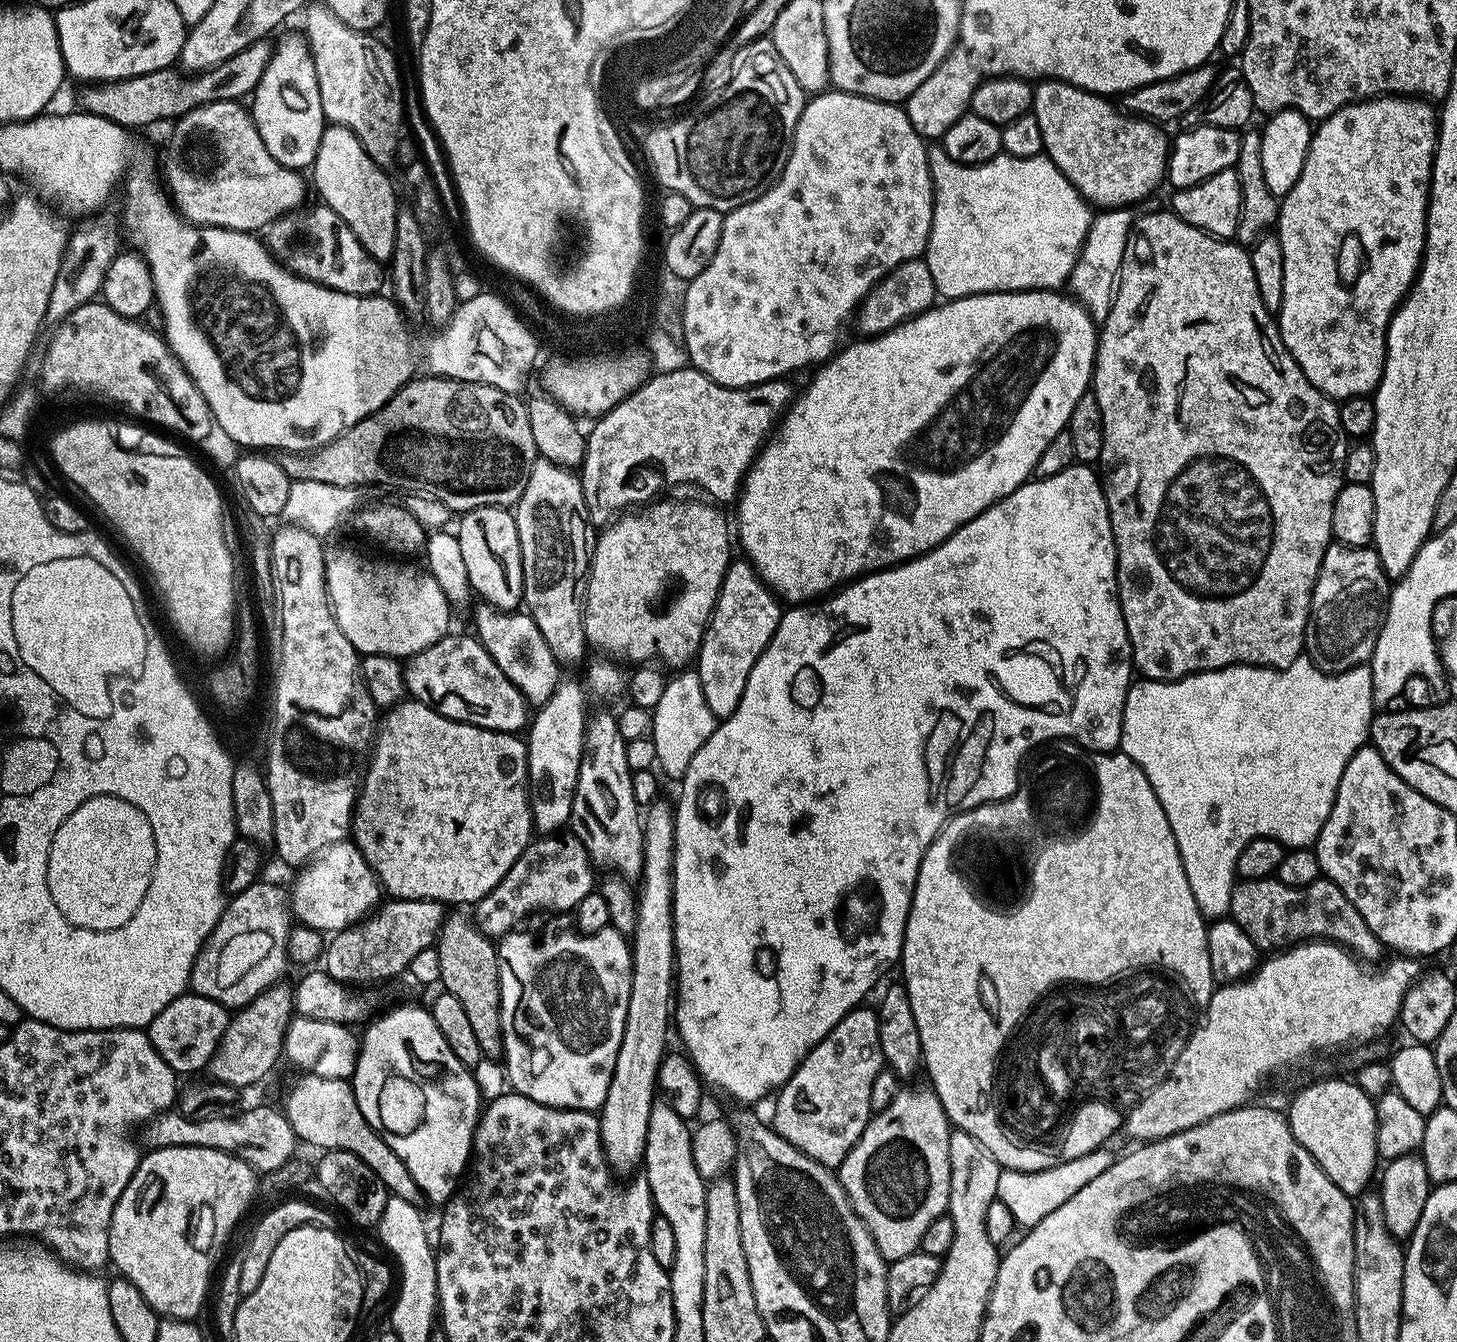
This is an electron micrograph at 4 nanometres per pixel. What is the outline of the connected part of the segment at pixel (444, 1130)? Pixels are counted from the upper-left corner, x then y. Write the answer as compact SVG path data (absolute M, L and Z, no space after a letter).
M400 1004L376 1018L368 1024L373 1023L365 1030L364 1036L362 1032L360 1053L356 1056L356 1069L350 1081L354 1098L358 1098L358 1110L362 1110L362 1118L370 1122L386 1146L402 1158L425 1201L429 1205L443 1206L456 1195L472 1159L472 1139L482 1113L478 1082L473 1069L462 1066L462 1062L454 1058L454 1050L446 1046L446 1038L442 1038L442 1030L438 1030L427 1007Z

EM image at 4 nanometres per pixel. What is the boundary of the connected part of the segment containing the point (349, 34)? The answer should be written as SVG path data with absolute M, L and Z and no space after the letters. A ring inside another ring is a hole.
M316 2L316 4L309 3L307 7L303 9L302 17L304 16L304 28L302 27L302 35L305 40L308 41L308 49L312 55L312 61L314 62L314 74L318 78L318 94L322 94L322 110L324 111L324 119L328 124L337 124L342 126L346 130L350 130L358 138L358 142L362 142L362 146L366 150L366 154L370 154L372 161L381 166L391 165L396 158L396 147L402 137L401 126L405 123L405 107L406 107L406 93L400 89L400 72L396 69L396 60L392 57L392 52L383 44L380 40L375 40L375 35L367 32L359 32L354 30L350 26L346 26L346 22L342 22L340 18L335 16L327 6L322 2Z

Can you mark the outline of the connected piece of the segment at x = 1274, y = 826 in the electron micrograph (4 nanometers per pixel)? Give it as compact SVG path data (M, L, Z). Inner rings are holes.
M1304 654L1294 662L1290 662L1288 668L1260 668L1257 664L1232 664L1228 668L1219 668L1213 672L1196 672L1180 680L1140 678L1129 688L1122 714L1119 751L1128 755L1136 763L1138 770L1146 774L1146 782L1154 786L1154 794L1158 794L1158 802L1162 802L1162 810L1166 810L1166 822L1170 822L1170 830L1174 830L1174 842L1178 842L1178 854L1182 858L1182 870L1186 870L1186 882L1190 882L1190 890L1194 890L1194 902L1198 902L1198 910L1205 921L1223 920L1229 915L1232 890L1238 880L1236 875L1238 858L1242 850L1250 846L1250 842L1261 836L1274 838L1288 850L1315 845L1322 826L1326 826L1326 818L1330 818L1330 810L1334 806L1334 798L1338 794L1338 782L1342 782L1342 770L1346 770L1346 762L1350 762L1350 758L1354 758L1357 750L1369 743L1374 715L1373 698L1372 669L1368 664L1359 664L1345 672L1329 674L1322 671Z

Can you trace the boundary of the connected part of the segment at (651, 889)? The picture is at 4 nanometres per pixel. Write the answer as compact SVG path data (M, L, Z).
M664 798L657 799L656 803L647 805L642 823L644 869L638 881L636 929L630 937L630 1006L626 1010L626 1030L622 1030L622 1046L618 1046L618 1062L614 1062L610 1090L606 1090L606 1102L598 1110L604 1153L608 1164L618 1174L641 1167L646 1126L650 1126L650 1110L658 1096L658 1070L670 1048L668 1032L670 1036L670 1025L674 1020L676 943L672 921L672 863L676 848L676 818L673 805L667 804Z

